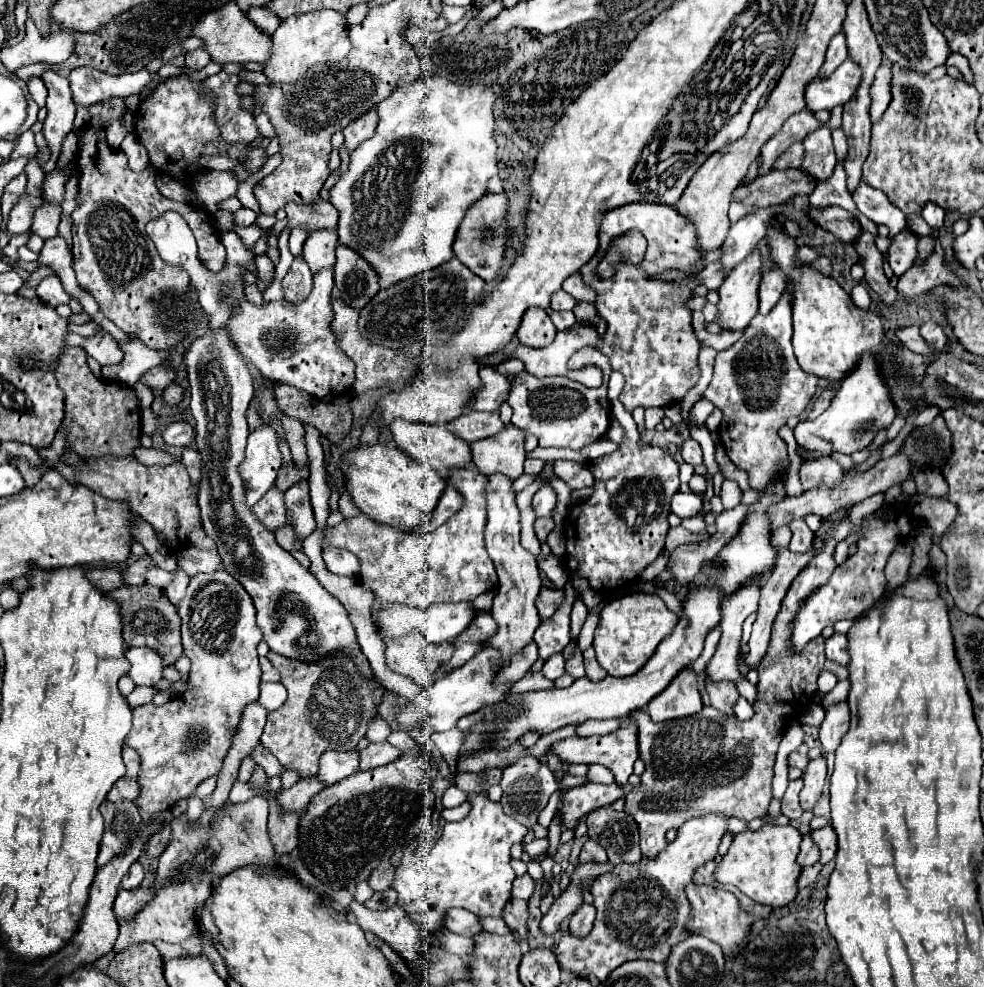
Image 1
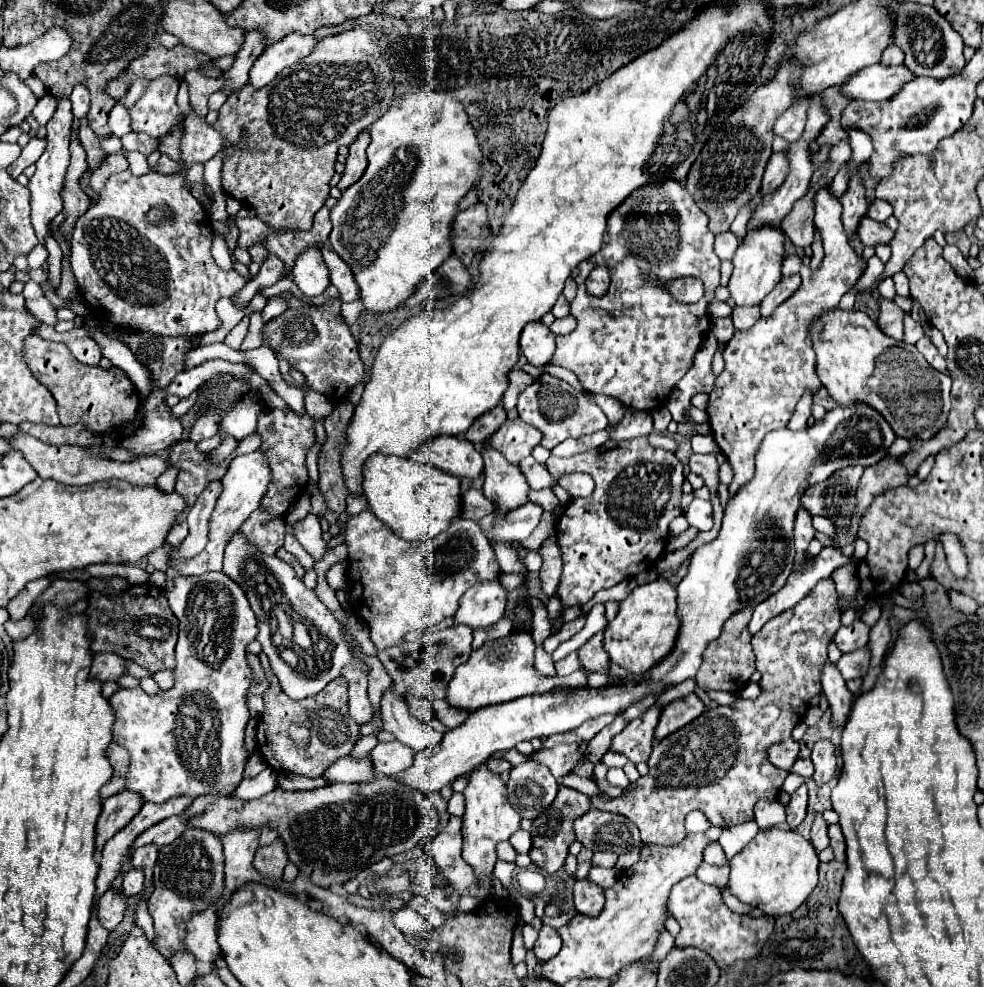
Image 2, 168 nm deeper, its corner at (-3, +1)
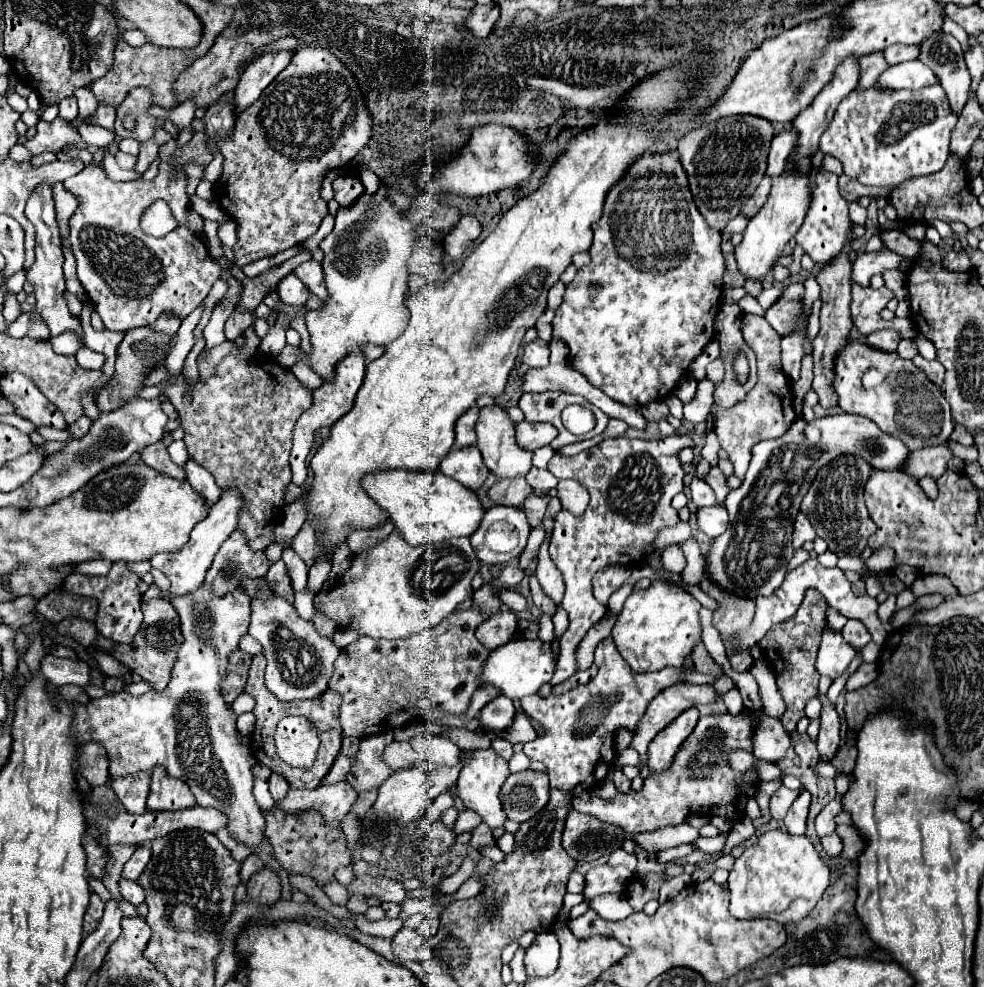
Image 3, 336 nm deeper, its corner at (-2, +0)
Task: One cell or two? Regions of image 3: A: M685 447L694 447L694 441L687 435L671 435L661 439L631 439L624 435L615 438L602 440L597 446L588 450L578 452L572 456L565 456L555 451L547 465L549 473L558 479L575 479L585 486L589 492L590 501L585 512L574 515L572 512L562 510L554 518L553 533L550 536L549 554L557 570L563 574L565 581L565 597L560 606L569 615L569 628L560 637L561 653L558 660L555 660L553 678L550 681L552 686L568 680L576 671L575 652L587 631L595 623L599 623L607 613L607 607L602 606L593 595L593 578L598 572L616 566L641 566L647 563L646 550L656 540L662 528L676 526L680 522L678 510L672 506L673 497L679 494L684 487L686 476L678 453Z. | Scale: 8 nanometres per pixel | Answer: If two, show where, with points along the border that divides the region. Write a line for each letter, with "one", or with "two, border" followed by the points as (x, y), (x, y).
A: one

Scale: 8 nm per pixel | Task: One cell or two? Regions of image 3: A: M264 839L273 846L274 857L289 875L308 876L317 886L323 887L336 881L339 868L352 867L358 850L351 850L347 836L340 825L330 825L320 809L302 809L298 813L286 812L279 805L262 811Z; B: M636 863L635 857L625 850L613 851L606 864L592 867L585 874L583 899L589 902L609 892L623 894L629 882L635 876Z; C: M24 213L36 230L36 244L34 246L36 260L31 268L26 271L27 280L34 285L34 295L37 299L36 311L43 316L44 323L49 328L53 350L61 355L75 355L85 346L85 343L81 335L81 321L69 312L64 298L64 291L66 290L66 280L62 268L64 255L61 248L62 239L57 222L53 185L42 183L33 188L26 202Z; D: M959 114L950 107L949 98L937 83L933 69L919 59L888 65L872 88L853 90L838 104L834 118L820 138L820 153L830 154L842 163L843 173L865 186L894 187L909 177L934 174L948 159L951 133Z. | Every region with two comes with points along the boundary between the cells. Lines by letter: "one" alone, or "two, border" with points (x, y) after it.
A: one
B: two, border (606, 864), (612, 867), (622, 864), (634, 872)
C: two, border (80, 334), (77, 331), (66, 329), (50, 337)
D: two, border (936, 83), (912, 90), (887, 90), (885, 88), (873, 87)

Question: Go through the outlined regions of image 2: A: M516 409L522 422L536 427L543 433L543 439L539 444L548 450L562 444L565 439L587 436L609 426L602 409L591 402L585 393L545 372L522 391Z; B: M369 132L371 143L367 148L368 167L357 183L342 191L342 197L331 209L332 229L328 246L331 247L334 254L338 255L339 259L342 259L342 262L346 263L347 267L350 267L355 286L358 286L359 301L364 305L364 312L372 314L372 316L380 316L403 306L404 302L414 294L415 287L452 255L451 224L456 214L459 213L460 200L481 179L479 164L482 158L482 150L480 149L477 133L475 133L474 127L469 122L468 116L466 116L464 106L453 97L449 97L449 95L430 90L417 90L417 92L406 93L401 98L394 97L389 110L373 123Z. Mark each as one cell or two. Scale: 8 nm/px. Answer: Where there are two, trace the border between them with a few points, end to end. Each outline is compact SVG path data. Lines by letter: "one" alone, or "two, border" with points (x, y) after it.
A: one
B: one

